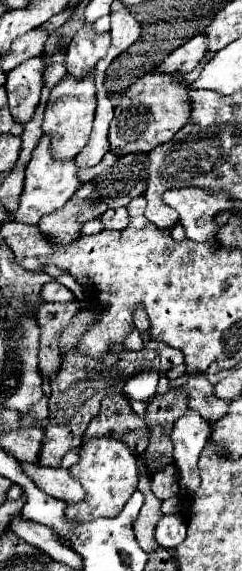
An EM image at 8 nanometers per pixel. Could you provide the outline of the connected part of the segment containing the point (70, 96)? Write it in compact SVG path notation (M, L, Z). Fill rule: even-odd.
M65 74L57 86L51 90L51 100L47 102L45 108L45 118L43 118L43 134L53 136L53 156L61 160L71 160L83 150L83 146L89 140L93 118L95 118L95 100L97 100L97 90L95 90L95 78L93 74L85 74L81 78L75 78L71 74Z

